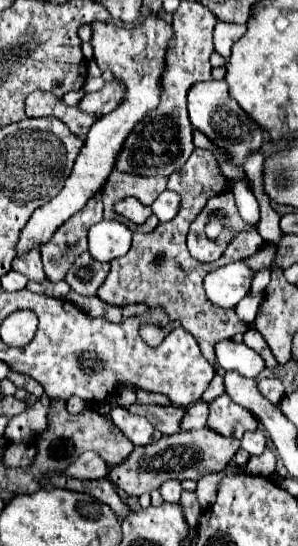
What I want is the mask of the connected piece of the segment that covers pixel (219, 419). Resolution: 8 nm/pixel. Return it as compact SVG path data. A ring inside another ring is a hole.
M220 395L210 403L208 427L214 427L220 435L240 439L246 431L256 431L258 425L258 417L254 417L246 407L236 405L228 395Z

